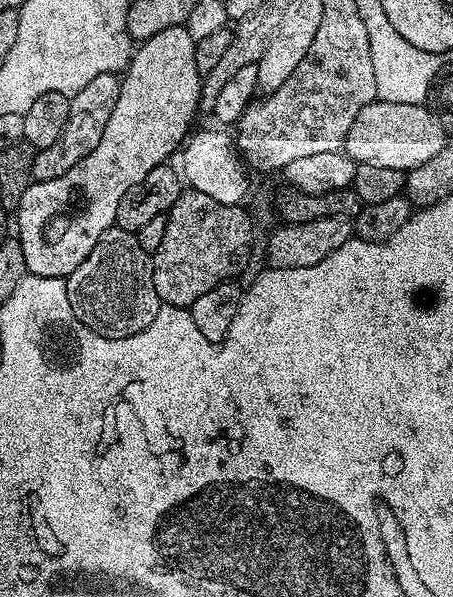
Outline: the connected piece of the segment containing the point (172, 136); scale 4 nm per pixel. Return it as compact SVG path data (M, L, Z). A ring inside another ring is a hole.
M177 25L168 27L168 31L160 31L160 35L152 35L152 39L141 42L133 50L130 64L122 77L120 99L116 99L116 107L112 111L112 119L108 119L108 127L104 127L104 136L100 143L68 175L60 175L60 179L34 181L28 191L24 191L24 199L20 199L20 207L16 214L18 230L16 236L20 247L24 247L24 263L27 274L36 277L69 277L84 259L96 247L100 235L104 235L114 225L116 207L120 207L120 199L124 199L124 191L144 179L148 171L158 165L169 162L174 148L187 140L194 121L194 113L199 112L203 74L196 71L196 47L194 36L185 27Z

